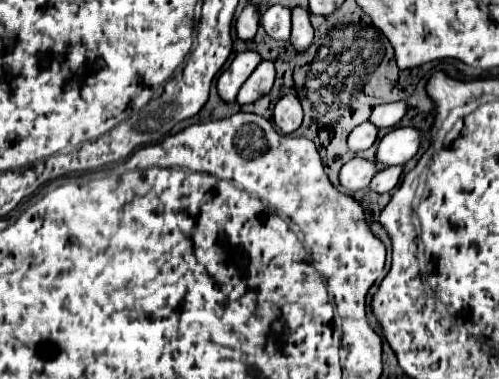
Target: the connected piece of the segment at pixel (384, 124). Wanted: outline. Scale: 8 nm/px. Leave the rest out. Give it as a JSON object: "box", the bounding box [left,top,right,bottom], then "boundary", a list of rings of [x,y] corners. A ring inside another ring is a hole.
{"box":[369,101,407,129],"boundary":[[[397,101],[397,103],[389,103],[389,105],[379,105],[373,109],[369,121],[373,125],[377,125],[377,129],[389,129],[395,127],[399,123],[399,119],[405,115],[407,105],[405,101]]]}

